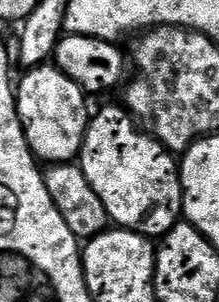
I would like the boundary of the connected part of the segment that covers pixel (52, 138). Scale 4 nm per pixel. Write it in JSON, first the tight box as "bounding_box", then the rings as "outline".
{"bounding_box":[16,62,87,165],"outline":[[[50,62],[43,64],[41,68],[29,69],[25,75],[22,81],[17,81],[16,95],[20,122],[24,126],[28,146],[35,157],[47,165],[77,161],[86,137],[87,93],[76,86],[76,82],[68,78],[68,74],[64,74]]]}

